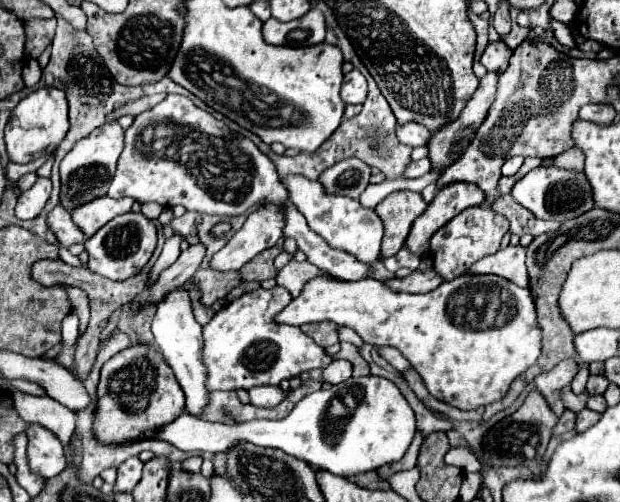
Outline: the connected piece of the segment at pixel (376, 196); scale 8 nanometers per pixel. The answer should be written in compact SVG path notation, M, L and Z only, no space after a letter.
M426 174L414 180L408 178L392 178L392 180L384 180L382 184L368 184L368 188L362 192L360 202L368 208L376 208L388 194L396 192L396 190L412 190L412 192L420 192L422 188L426 188L428 184L432 184L440 174Z

